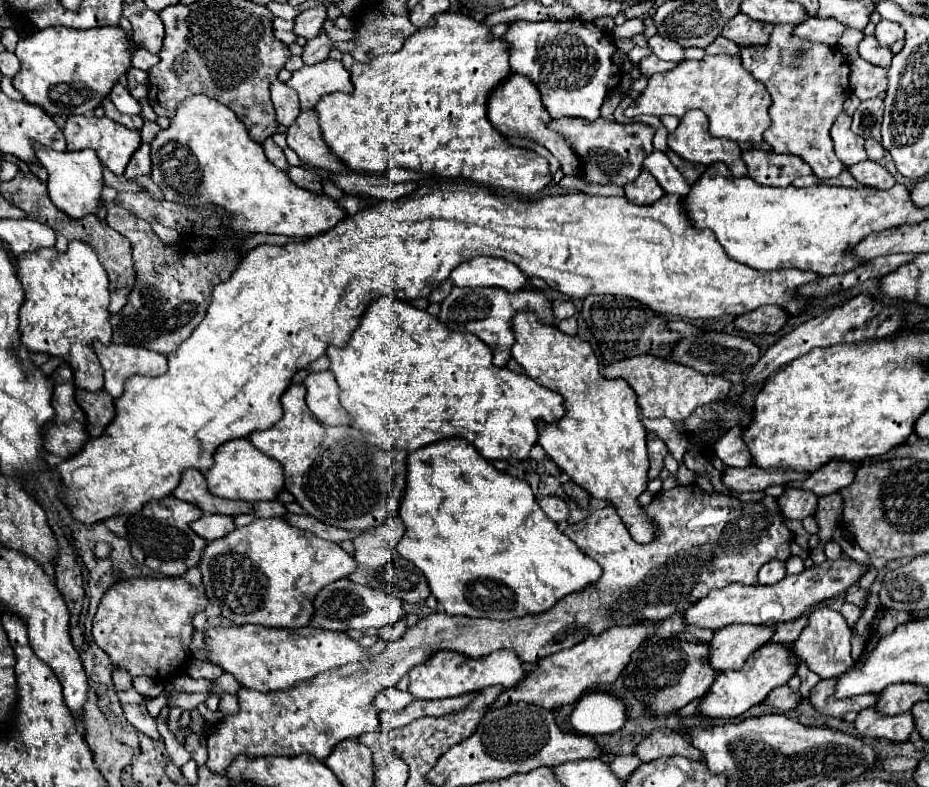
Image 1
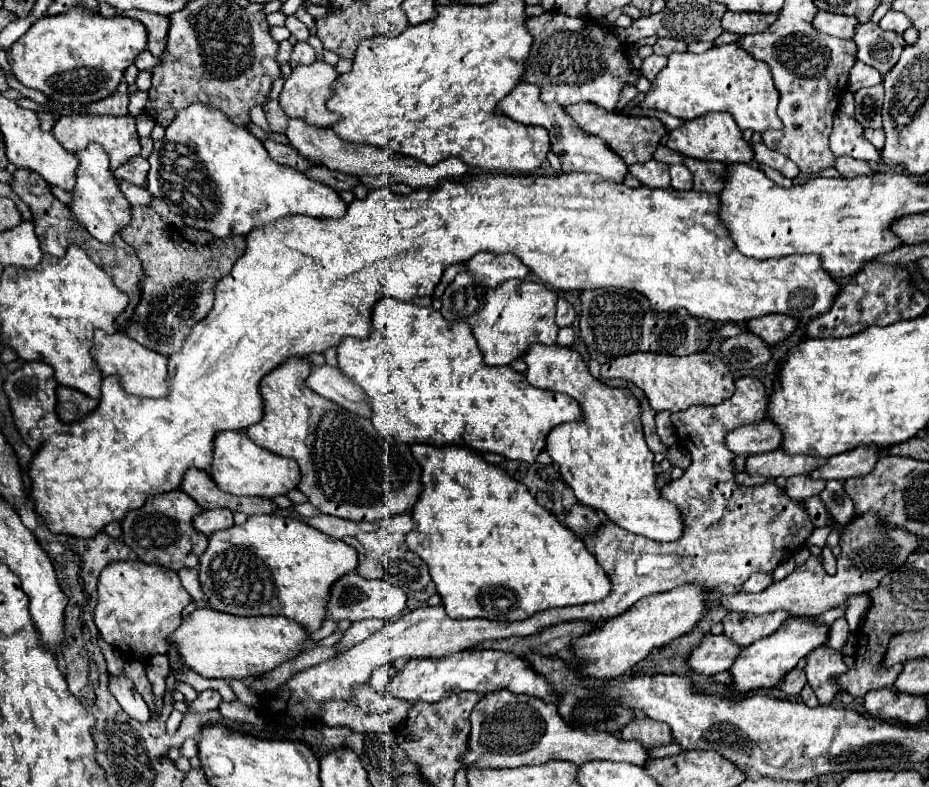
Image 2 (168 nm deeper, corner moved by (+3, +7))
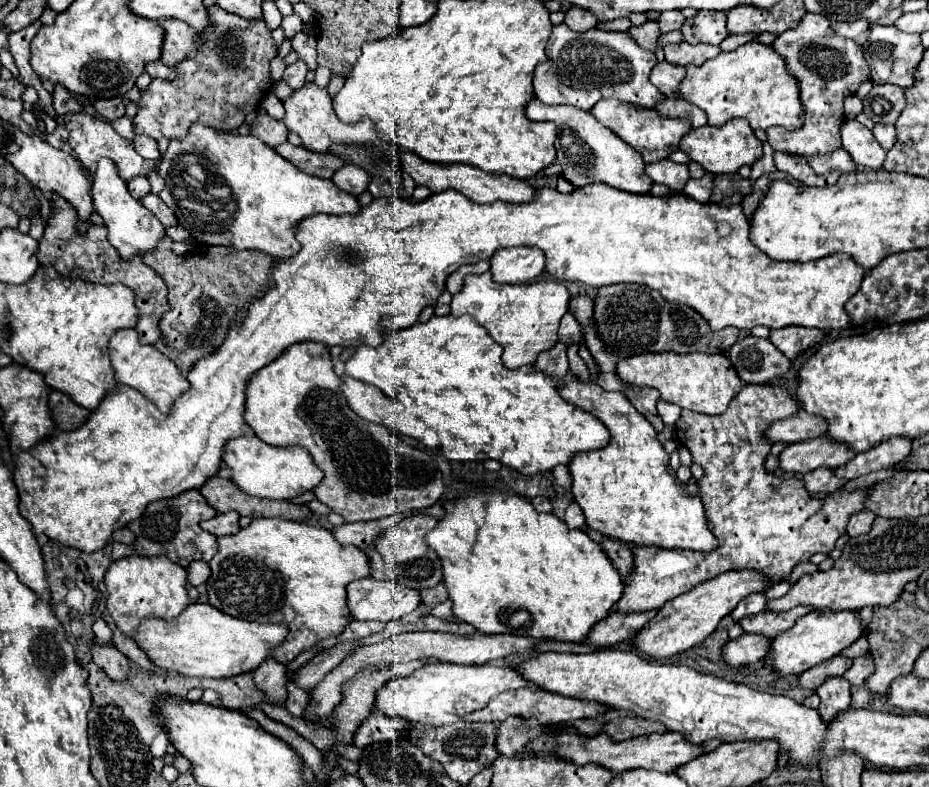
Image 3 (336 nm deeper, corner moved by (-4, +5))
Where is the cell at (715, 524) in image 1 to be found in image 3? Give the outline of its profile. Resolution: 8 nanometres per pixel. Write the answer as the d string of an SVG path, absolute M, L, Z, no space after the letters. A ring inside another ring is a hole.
M745 384L719 416L681 410L681 418L675 424L677 438L689 448L693 462L705 470L697 484L711 530L721 540L721 546L713 552L691 554L683 550L633 548L635 576L631 576L631 584L625 584L625 594L617 602L621 612L661 608L675 596L729 570L751 568L781 580L789 576L795 564L807 562L817 552L827 554L835 548L837 538L845 534L849 518L863 510L869 492L867 488L855 492L837 490L815 500L807 494L803 480L779 478L765 470L765 460L773 446L765 438L765 430L773 422L793 416L797 410L799 404L789 390L775 384Z

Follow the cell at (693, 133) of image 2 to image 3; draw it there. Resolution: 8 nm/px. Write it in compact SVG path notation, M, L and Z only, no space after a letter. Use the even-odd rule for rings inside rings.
M737 118L737 120L729 120L721 128L715 128L715 126L693 128L689 134L683 136L679 150L689 154L689 158L693 162L701 164L711 174L735 174L741 166L745 166L745 164L753 166L763 156L761 146L763 144L757 140L757 136L753 134L747 120Z

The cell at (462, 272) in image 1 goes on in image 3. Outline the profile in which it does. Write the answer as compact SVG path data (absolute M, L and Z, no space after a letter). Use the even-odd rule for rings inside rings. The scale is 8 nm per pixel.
M503 248L491 258L491 274L505 284L527 284L545 272L545 254L539 248Z

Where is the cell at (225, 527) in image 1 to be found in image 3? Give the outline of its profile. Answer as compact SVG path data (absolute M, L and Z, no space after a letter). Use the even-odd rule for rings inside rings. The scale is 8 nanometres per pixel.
M225 512L225 514L217 514L211 520L203 520L201 524L203 530L211 532L213 536L229 536L239 532L239 514L237 512Z

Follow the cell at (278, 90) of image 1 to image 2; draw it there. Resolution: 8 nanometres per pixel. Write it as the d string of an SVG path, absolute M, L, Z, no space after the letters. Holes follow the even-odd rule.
M268 100L268 102L262 106L262 110L266 112L266 120L268 120L272 132L284 132L284 130L286 130L290 118L286 116L286 112L284 112L284 108L280 106L278 100Z

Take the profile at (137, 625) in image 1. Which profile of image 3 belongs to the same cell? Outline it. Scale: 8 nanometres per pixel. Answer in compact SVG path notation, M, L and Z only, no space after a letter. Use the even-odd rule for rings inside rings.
M127 556L121 560L115 560L115 564L109 566L105 574L105 586L107 586L107 614L113 618L117 628L133 636L135 628L139 626L139 620L143 616L159 616L159 618L175 618L183 612L183 608L189 604L187 590L187 570L183 570L179 564L167 560L165 556Z

